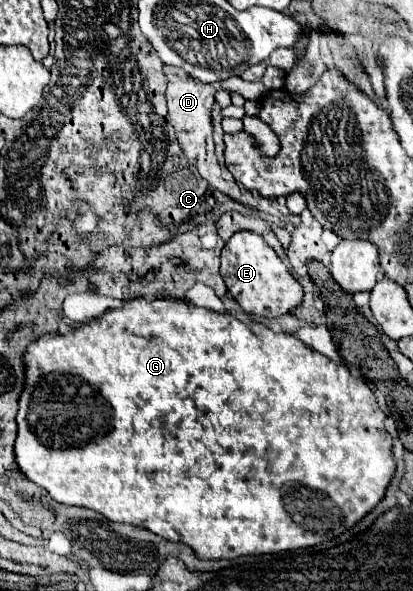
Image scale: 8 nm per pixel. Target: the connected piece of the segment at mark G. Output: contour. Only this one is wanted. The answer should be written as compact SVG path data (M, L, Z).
M134 299L104 317L84 323L66 335L44 335L36 339L24 355L26 389L18 409L16 461L22 473L44 487L50 497L64 505L88 507L116 523L144 527L168 541L184 543L194 549L198 559L236 559L240 555L282 553L314 547L352 529L382 499L396 473L392 457L392 437L384 427L386 413L378 407L372 389L364 379L354 377L344 363L336 363L300 343L294 335L274 333L254 323L246 325L230 313L214 313L186 301Z

